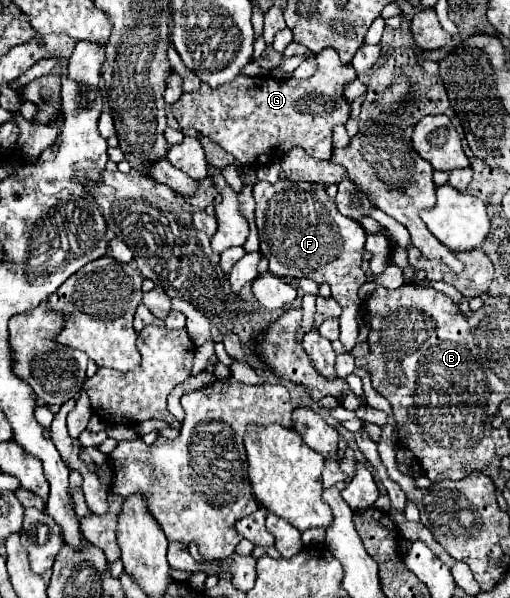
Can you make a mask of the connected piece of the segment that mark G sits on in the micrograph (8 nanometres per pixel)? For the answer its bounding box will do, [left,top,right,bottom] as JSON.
[172,50,354,166]

